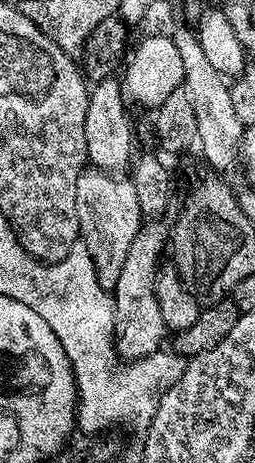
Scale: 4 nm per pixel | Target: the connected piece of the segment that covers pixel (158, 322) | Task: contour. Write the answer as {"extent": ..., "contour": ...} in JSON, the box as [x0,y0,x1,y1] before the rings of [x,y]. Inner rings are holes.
{"extent":[114,220,170,360],"contour":[[[148,220],[141,225],[138,236],[130,244],[130,252],[126,252],[126,264],[122,264],[122,272],[118,272],[118,280],[114,287],[114,320],[116,321],[116,332],[114,335],[114,345],[117,355],[124,360],[135,360],[146,358],[157,353],[156,349],[164,342],[166,331],[162,320],[162,311],[158,308],[158,298],[156,296],[156,276],[160,273],[162,259],[165,257],[166,247],[170,242],[170,230],[166,225],[156,222],[160,220]]]}

